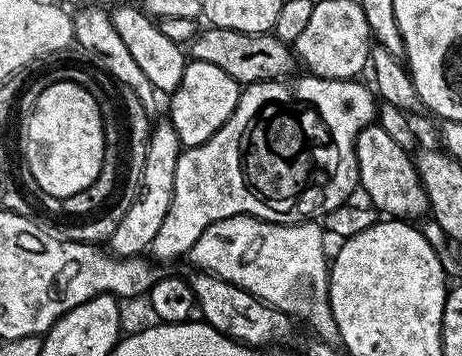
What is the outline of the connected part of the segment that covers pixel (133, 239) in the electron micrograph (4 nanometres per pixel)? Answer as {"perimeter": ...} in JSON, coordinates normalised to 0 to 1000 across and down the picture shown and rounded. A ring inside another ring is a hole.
{"perimeter":[[[338,343],[329,354],[318,382],[314,463],[297,486],[301,525],[292,537],[292,562],[271,587],[253,643],[245,643],[236,674],[240,713],[255,716],[260,728],[290,728],[325,697],[331,666],[340,666],[357,621],[357,598],[366,598],[366,576],[374,565],[374,506],[383,500],[383,452],[398,421],[396,399],[383,385],[383,362],[374,362],[370,343]]]}

